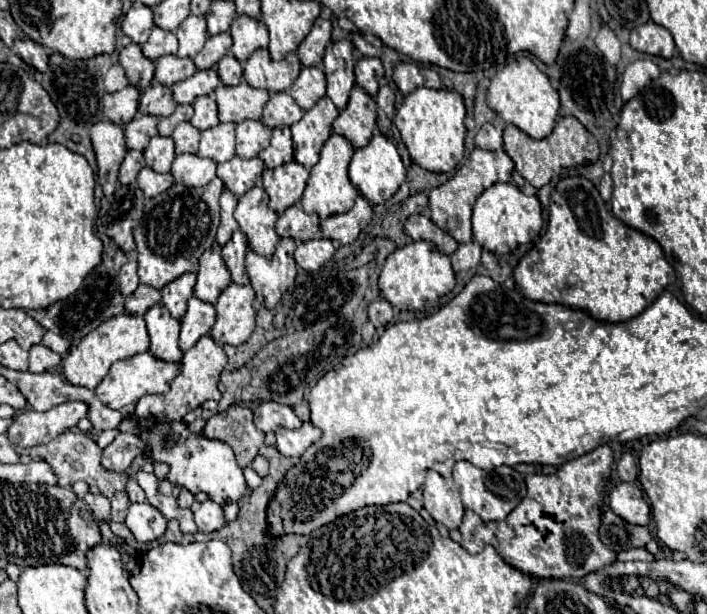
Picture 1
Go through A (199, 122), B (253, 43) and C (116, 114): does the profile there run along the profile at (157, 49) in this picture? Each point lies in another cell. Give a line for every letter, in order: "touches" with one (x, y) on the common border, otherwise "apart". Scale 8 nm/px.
A: apart
B: apart
C: apart

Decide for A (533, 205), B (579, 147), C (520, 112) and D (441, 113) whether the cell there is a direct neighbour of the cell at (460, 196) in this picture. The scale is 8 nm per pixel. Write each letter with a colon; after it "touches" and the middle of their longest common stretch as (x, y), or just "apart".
A: touches (476, 200)
B: touches (510, 157)
C: apart
D: touches (457, 168)

